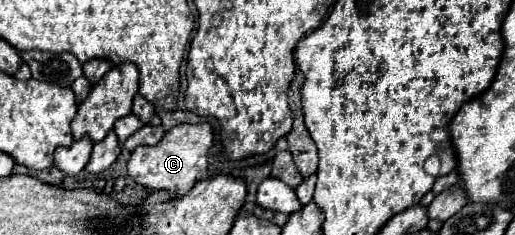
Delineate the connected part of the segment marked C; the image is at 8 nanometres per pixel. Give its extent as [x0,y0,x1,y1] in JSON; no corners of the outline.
[127,123,213,197]

